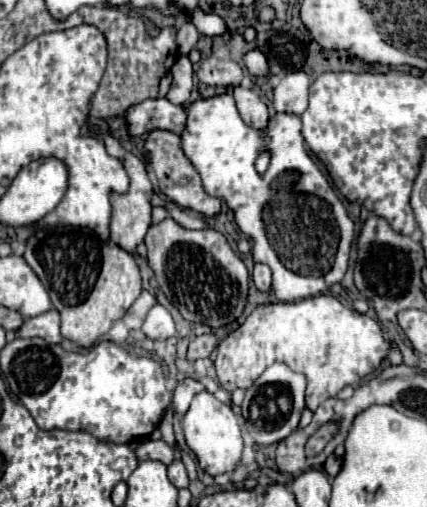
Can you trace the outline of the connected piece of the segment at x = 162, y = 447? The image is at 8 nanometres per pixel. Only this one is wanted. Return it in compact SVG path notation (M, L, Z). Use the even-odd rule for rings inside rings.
M151 439L141 441L141 443L137 445L135 453L137 453L139 459L157 459L157 461L161 461L161 463L165 463L165 465L173 463L173 459L175 459L173 449L171 449L163 439L159 439L159 441L151 441Z

